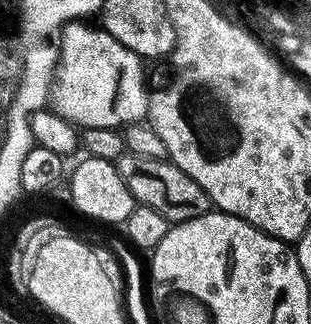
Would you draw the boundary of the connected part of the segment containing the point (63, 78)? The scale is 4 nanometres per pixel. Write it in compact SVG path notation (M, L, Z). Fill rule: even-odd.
M92 29L89 31L89 33L84 33L80 38L77 39L76 46L74 46L68 54L66 54L66 52L63 54L62 67L64 65L64 70L61 68L58 73L58 85L60 81L60 90L58 90L58 88L55 90L54 97L55 100L57 97L58 100L64 101L65 107L68 108L68 110L66 110L66 116L69 122L75 123L77 126L96 126L98 128L112 129L116 131L121 127L131 125L133 122L143 122L145 118L149 116L150 111L144 107L144 97L150 93L150 85L148 81L140 85L140 73L146 69L146 65L136 65L136 58L138 58L140 54L137 53L135 57L132 57L132 54L134 54L136 50L132 48L131 44L127 44L125 49L120 49L120 45L116 45L116 41L112 41L112 38L114 38L115 34L115 32L109 31L108 29ZM88 93L96 93L96 105L94 102L92 102L92 97Z

